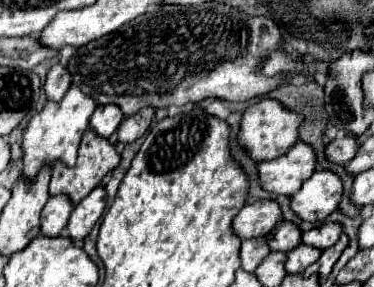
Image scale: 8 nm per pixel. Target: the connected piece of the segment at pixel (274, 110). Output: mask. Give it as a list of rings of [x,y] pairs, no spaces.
[[[266,97],[266,99],[250,105],[244,111],[238,141],[240,141],[240,145],[244,145],[250,151],[250,155],[256,161],[270,161],[270,159],[284,155],[288,149],[292,149],[296,145],[298,129],[302,123],[304,123],[304,115],[298,115],[296,111],[284,107],[278,99]]]

